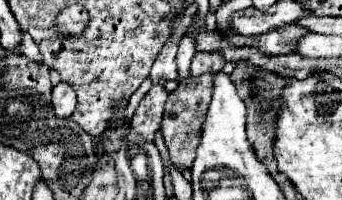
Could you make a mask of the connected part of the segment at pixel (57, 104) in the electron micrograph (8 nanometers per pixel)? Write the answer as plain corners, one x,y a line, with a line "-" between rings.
59,82
53,88
51,104
53,104
53,112
55,112
57,118
71,118
71,114
75,110
75,104
77,104
73,88
69,84
65,84
65,82

